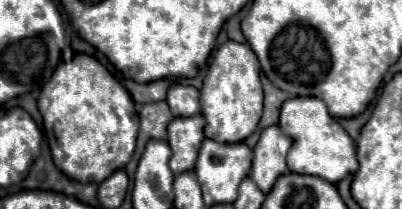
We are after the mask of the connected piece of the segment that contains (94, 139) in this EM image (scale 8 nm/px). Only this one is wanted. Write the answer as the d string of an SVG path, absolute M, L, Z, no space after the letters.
M75 55L67 63L61 62L41 89L37 103L45 127L51 129L53 161L67 177L81 183L101 183L113 171L123 169L134 154L139 129L135 103L95 57Z

